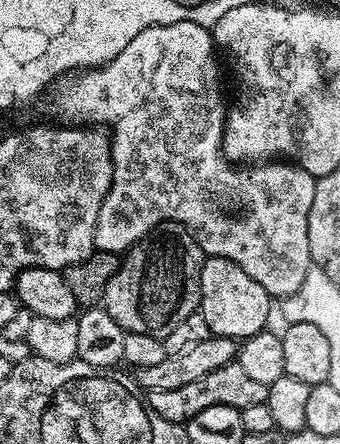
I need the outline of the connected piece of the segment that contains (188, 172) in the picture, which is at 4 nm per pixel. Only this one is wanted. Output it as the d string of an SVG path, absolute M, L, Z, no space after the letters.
M184 20L183 22L151 26L139 34L135 34L135 38L131 38L131 42L127 42L127 46L123 46L123 50L119 54L115 54L115 58L111 58L111 62L102 64L100 68L86 68L56 81L51 88L53 112L58 116L56 119L66 125L73 126L78 122L88 122L93 126L104 126L111 133L113 177L107 198L103 198L103 206L99 210L99 218L95 226L93 246L96 251L124 253L132 244L138 244L151 229L162 224L164 220L174 220L183 225L196 238L197 244L205 256L227 258L231 262L243 266L243 270L247 270L247 274L251 274L251 278L255 278L255 282L259 282L259 286L263 286L263 290L267 290L270 297L284 298L295 294L295 290L299 290L299 286L303 286L303 278L307 278L313 264L311 250L307 242L307 214L311 214L311 198L315 198L317 181L314 176L307 174L292 162L257 162L252 166L234 166L226 158L225 152L221 148L221 139L225 133L227 96L225 100L224 94L221 93L221 68L217 65L216 55L218 56L218 53L215 51L212 31L203 26L195 26L195 22Z

